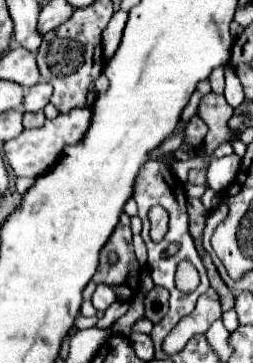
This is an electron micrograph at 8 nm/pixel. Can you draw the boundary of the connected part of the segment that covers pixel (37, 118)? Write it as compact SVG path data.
M37 111L37 113L25 113L25 115L23 115L23 127L25 127L25 129L41 127L43 123L45 123L43 111Z

